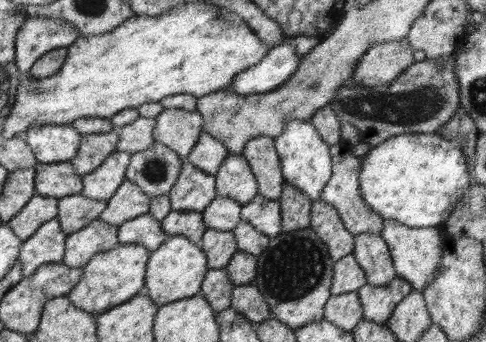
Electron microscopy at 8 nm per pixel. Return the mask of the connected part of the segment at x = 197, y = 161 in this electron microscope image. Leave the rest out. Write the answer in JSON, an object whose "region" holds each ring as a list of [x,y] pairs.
{"region":[[[202,130],[186,160],[203,170],[205,174],[216,177],[218,169],[228,153],[230,152],[221,142]]]}

